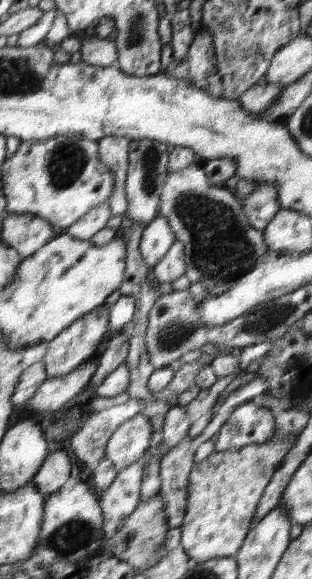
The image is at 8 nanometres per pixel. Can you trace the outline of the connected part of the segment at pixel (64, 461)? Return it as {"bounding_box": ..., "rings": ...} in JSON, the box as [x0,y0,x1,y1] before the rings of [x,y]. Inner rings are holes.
{"bounding_box":[34,449,74,497],"rings":[[[63,449],[57,450],[48,457],[34,482],[38,483],[40,490],[49,497],[64,488],[72,478],[72,472],[74,472],[74,466],[72,466],[70,454]]]}

